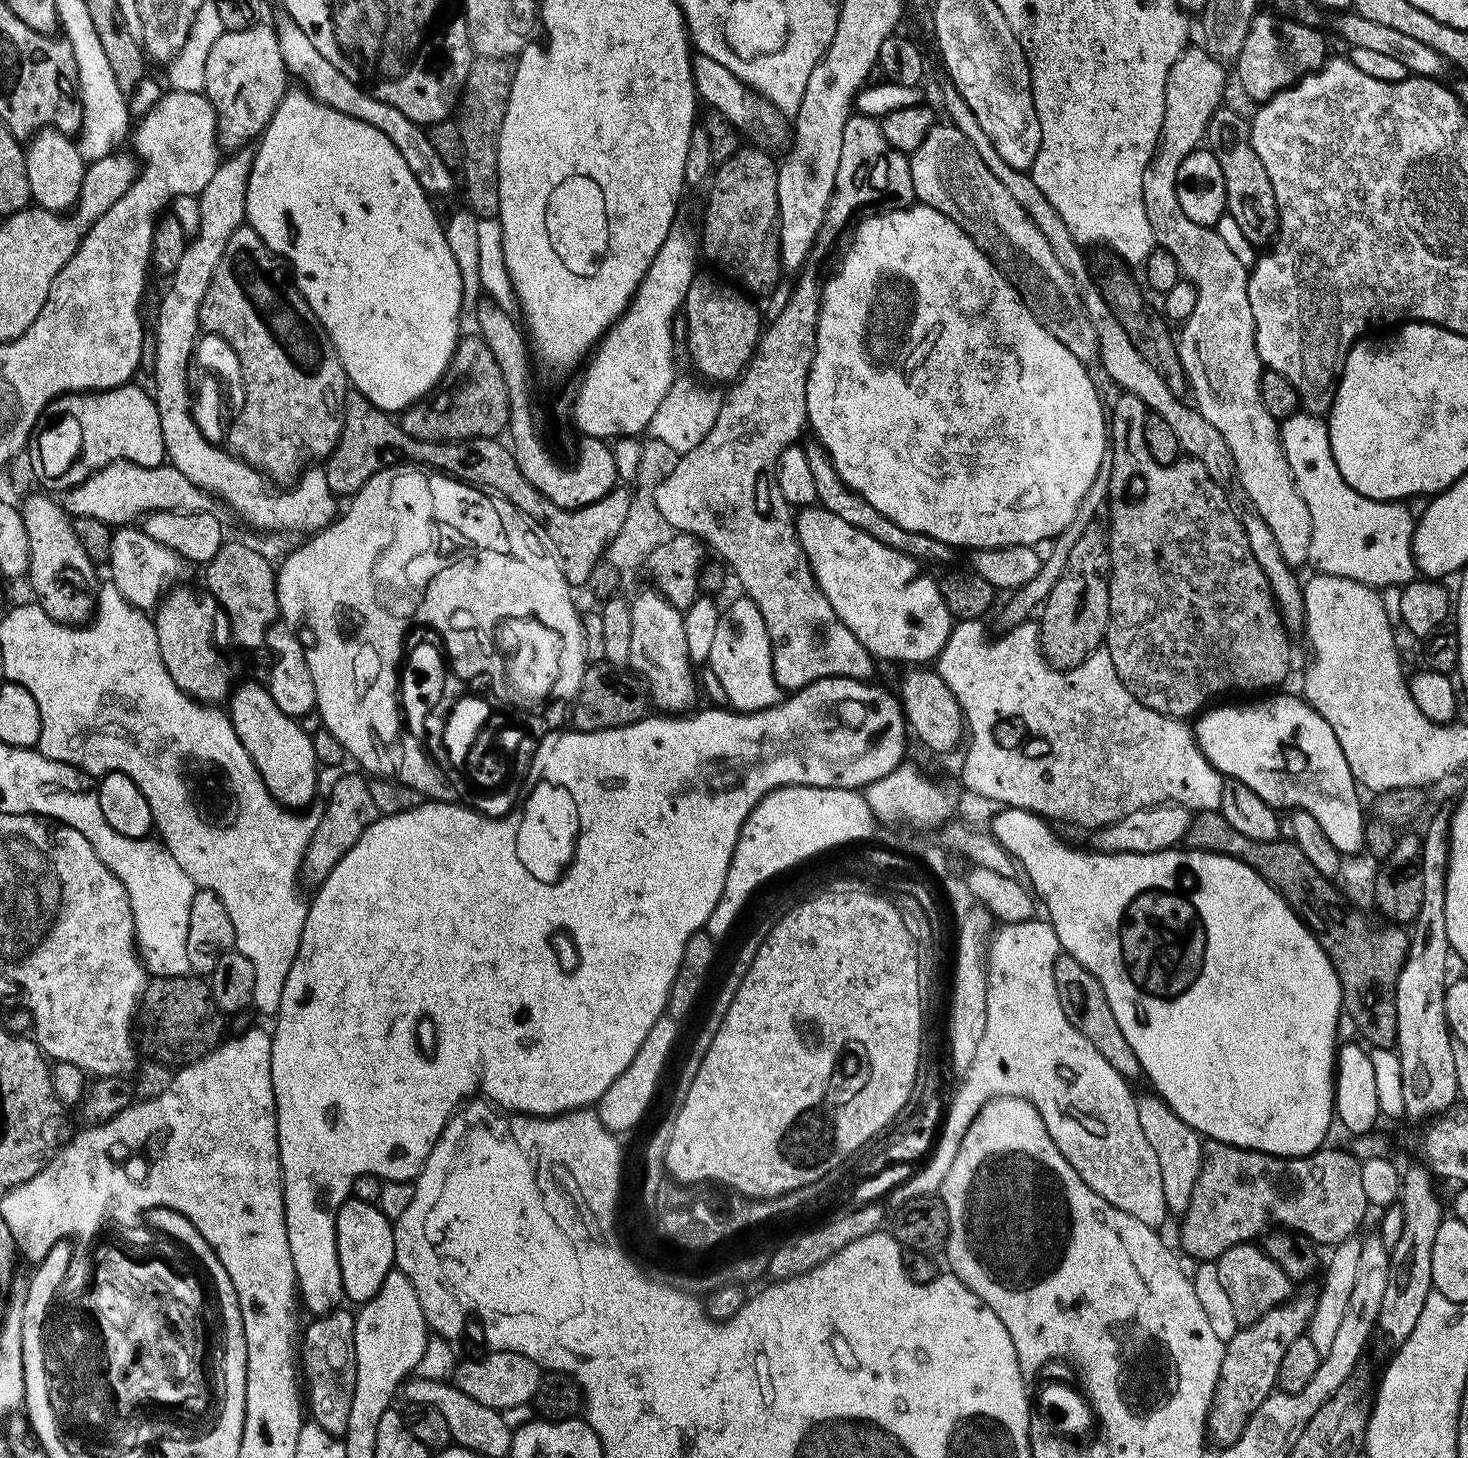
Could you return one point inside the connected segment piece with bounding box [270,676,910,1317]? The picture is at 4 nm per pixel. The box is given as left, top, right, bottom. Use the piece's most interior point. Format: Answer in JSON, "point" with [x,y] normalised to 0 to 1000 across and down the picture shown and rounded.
{"point":[358,656]}

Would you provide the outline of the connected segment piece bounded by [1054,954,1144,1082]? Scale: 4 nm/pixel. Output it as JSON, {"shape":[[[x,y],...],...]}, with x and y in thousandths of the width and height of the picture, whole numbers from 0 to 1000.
{"shape":[[[723,654],[718,660],[718,676],[721,676],[721,684],[723,687],[723,693],[726,693],[726,698],[729,698],[737,712],[740,712],[740,715],[743,715],[743,717],[745,717],[745,720],[748,720],[748,723],[751,723],[751,726],[753,726],[753,728],[762,734],[765,741],[773,742],[777,740],[779,733],[759,699],[759,693],[756,693],[756,687],[753,684],[753,679],[751,679],[751,674],[748,674],[748,671],[745,671],[745,668],[743,668],[743,665],[734,660],[734,657]]]}

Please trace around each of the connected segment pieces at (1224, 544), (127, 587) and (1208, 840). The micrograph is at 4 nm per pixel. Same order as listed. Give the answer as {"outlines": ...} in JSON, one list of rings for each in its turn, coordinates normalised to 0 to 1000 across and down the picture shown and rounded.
{"outlines":[[[[768,270],[761,271],[760,278],[756,280],[756,323],[755,324],[755,341],[753,342],[753,351],[755,350],[755,357],[753,367],[755,369],[755,377],[756,377],[756,388],[757,392],[755,394],[755,407],[756,407],[756,424],[755,425],[755,436],[753,437],[753,446],[756,449],[756,454],[759,454],[759,460],[762,460],[762,465],[764,468],[764,471],[767,471],[767,473],[770,473],[770,476],[772,476],[772,479],[775,481],[778,481],[778,484],[781,484],[783,487],[786,487],[792,491],[799,491],[800,494],[807,494],[809,491],[814,492],[821,484],[825,484],[828,477],[834,477],[831,479],[837,479],[839,475],[856,475],[853,476],[858,476],[860,472],[866,472],[869,469],[872,469],[877,464],[877,460],[880,458],[880,442],[879,434],[875,430],[875,426],[871,419],[869,412],[866,409],[866,405],[864,403],[864,397],[860,391],[860,388],[857,388],[857,385],[854,383],[854,380],[851,377],[851,372],[849,372],[849,364],[845,359],[843,349],[839,349],[839,346],[837,344],[834,333],[827,331],[827,328],[824,328],[824,325],[821,321],[818,321],[814,317],[802,317],[800,318],[790,318],[786,317],[786,314],[783,314],[783,309],[781,309],[781,298],[779,297],[779,290],[782,286],[783,282],[778,276],[778,273],[775,272],[769,272]]],[[[82,361],[77,364],[75,383],[73,389],[76,390],[75,399],[80,402],[83,410],[96,418],[104,418],[112,411],[125,392],[126,385],[117,377],[106,372],[93,361]]],[[[830,556],[813,559],[806,578],[813,584],[826,584],[841,588],[854,595],[869,610],[894,639],[903,657],[906,657],[906,663],[909,663],[911,668],[915,696],[921,699],[922,704],[935,719],[948,719],[950,717],[951,674],[956,658],[959,656],[960,644],[960,640],[954,637],[956,636],[946,632],[942,634],[943,636],[937,636],[937,632],[931,631],[927,623],[917,619],[915,611],[907,603],[896,598],[895,593],[879,575],[849,575],[849,572],[843,572]]]]}

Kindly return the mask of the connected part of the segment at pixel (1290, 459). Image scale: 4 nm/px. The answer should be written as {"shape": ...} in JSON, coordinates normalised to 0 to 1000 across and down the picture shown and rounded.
{"shape":[[[883,281],[880,285],[873,287],[871,293],[875,313],[880,323],[881,331],[892,350],[894,366],[891,387],[896,389],[894,390],[899,394],[920,396],[922,399],[933,401],[938,405],[948,403],[950,404],[965,397],[966,390],[962,381],[962,367],[965,363],[965,357],[960,354],[958,345],[934,343],[925,339],[925,336],[922,336],[916,331],[906,309],[905,289],[901,285],[894,285],[889,281]]]}

